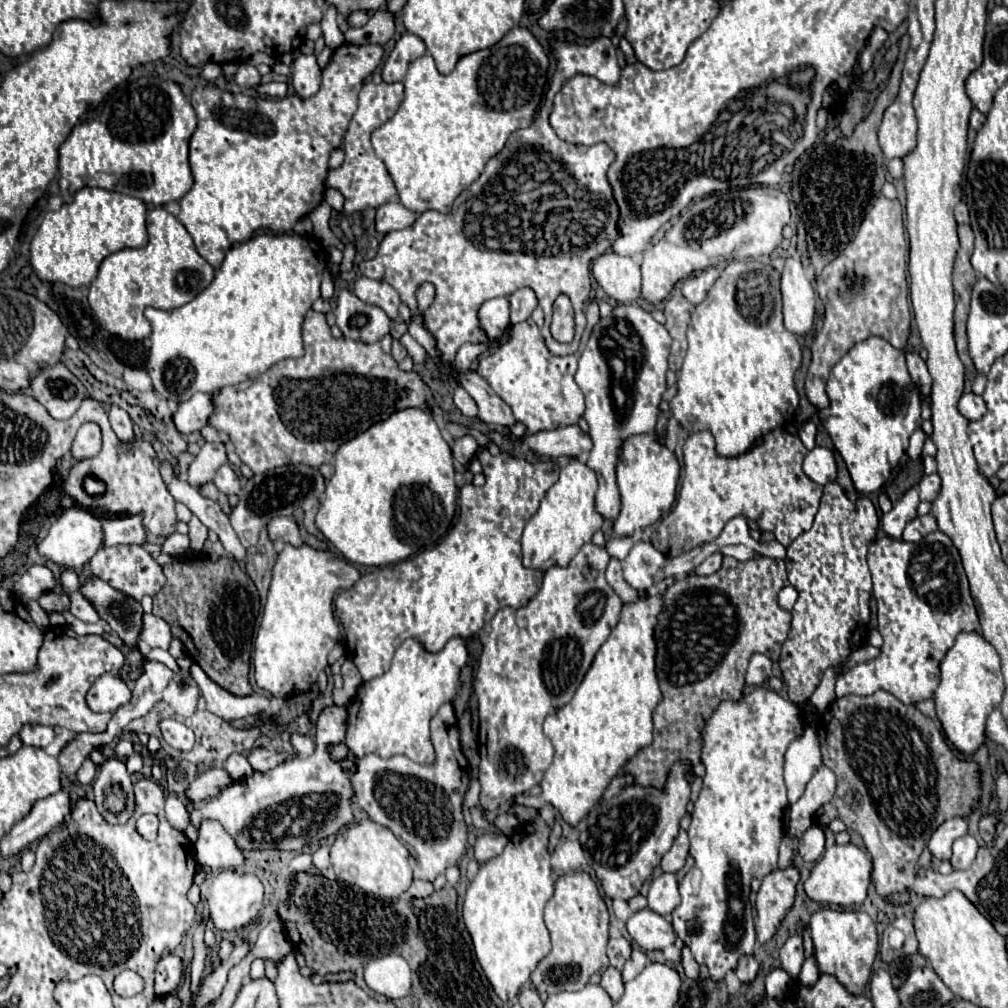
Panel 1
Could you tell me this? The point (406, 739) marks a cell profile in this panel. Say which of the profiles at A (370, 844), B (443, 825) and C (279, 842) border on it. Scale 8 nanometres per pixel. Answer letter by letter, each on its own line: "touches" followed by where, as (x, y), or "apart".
A: apart
B: touches (407, 756)
C: touches (346, 725)

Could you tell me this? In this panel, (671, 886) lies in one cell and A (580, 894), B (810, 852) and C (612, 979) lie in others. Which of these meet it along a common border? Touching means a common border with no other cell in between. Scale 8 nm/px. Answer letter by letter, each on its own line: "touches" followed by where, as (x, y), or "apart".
A: apart
B: apart
C: apart

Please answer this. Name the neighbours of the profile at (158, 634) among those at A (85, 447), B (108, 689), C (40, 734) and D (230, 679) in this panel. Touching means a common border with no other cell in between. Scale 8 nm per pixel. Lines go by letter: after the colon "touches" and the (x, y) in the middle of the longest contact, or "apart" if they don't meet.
A: apart
B: apart
C: apart
D: touches (165, 621)

